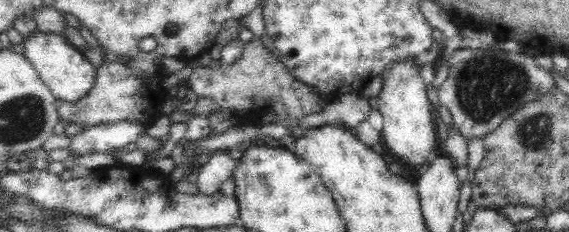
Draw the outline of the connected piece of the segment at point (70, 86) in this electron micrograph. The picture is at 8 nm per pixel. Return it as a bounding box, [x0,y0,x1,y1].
[17,29,95,103]

